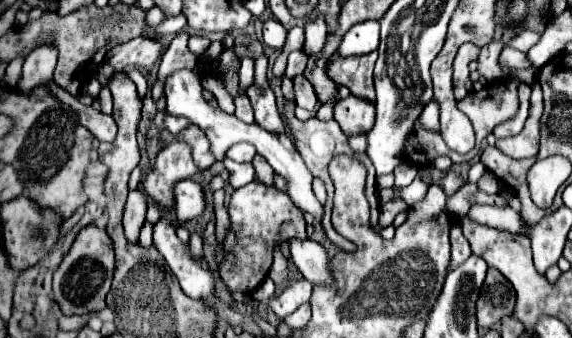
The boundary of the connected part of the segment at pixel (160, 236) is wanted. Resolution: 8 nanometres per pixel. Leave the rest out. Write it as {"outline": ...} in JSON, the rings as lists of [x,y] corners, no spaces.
{"outline":[[[163,216],[153,226],[153,244],[165,258],[171,272],[177,276],[183,292],[191,298],[207,300],[215,296],[213,272],[207,264],[197,264],[189,252],[189,246],[183,244],[175,234],[173,216]]]}

